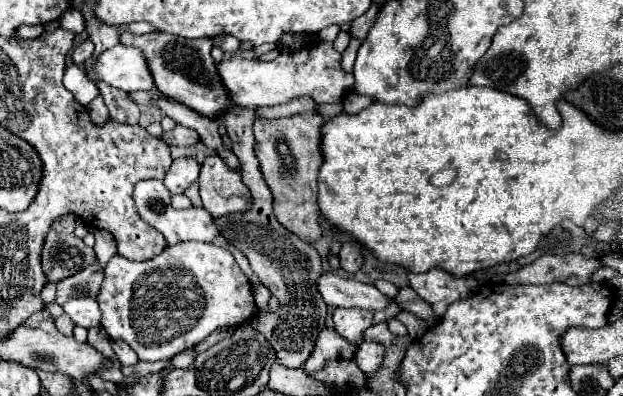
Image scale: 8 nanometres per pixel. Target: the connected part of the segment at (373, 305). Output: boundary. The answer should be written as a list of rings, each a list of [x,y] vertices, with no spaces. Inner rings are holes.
[[[322,271],[316,279],[316,287],[322,299],[332,307],[364,307],[368,311],[378,311],[388,305],[386,295],[374,285],[346,279],[336,271]]]

